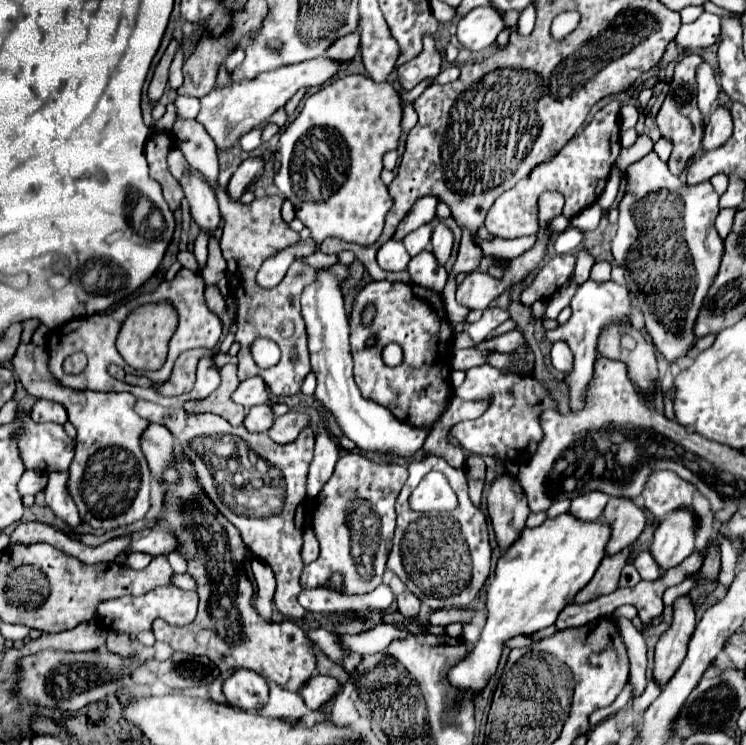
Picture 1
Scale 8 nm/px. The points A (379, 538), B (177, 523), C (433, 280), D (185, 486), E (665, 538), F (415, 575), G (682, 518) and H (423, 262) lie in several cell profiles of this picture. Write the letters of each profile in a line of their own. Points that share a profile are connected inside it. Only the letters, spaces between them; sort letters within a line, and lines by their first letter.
A
B D
C H
E G
F

